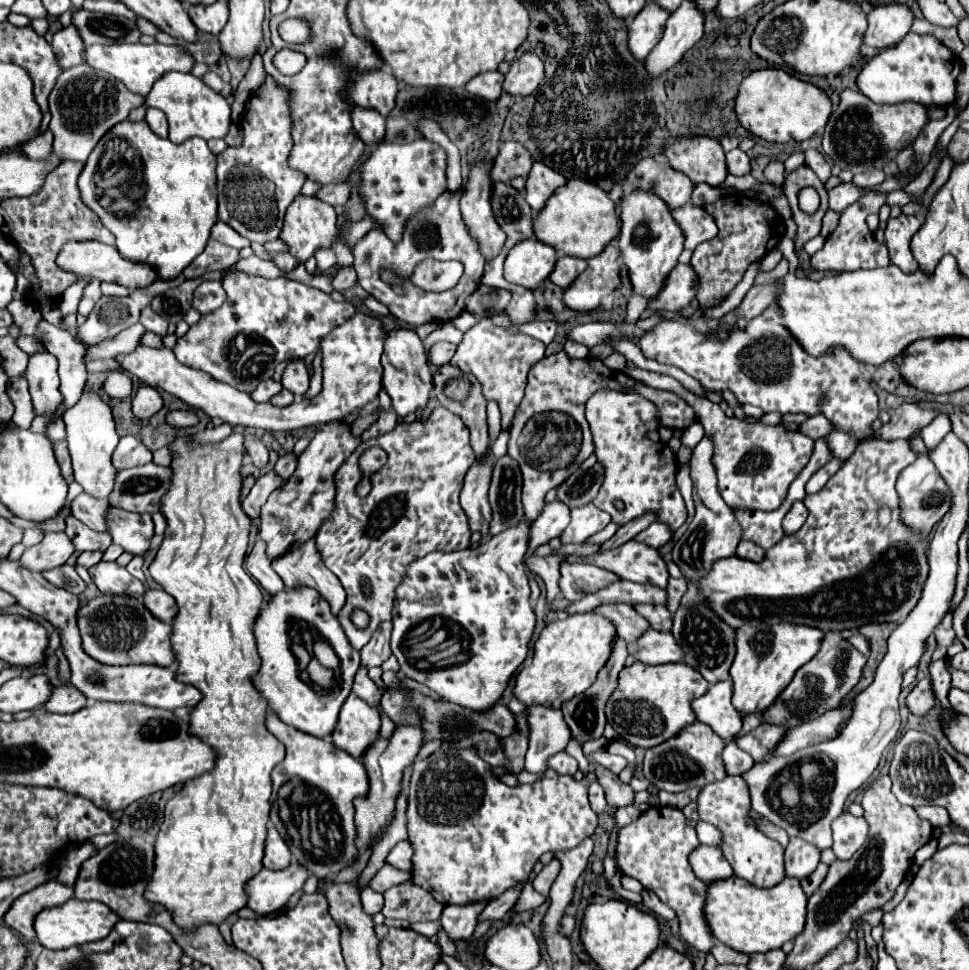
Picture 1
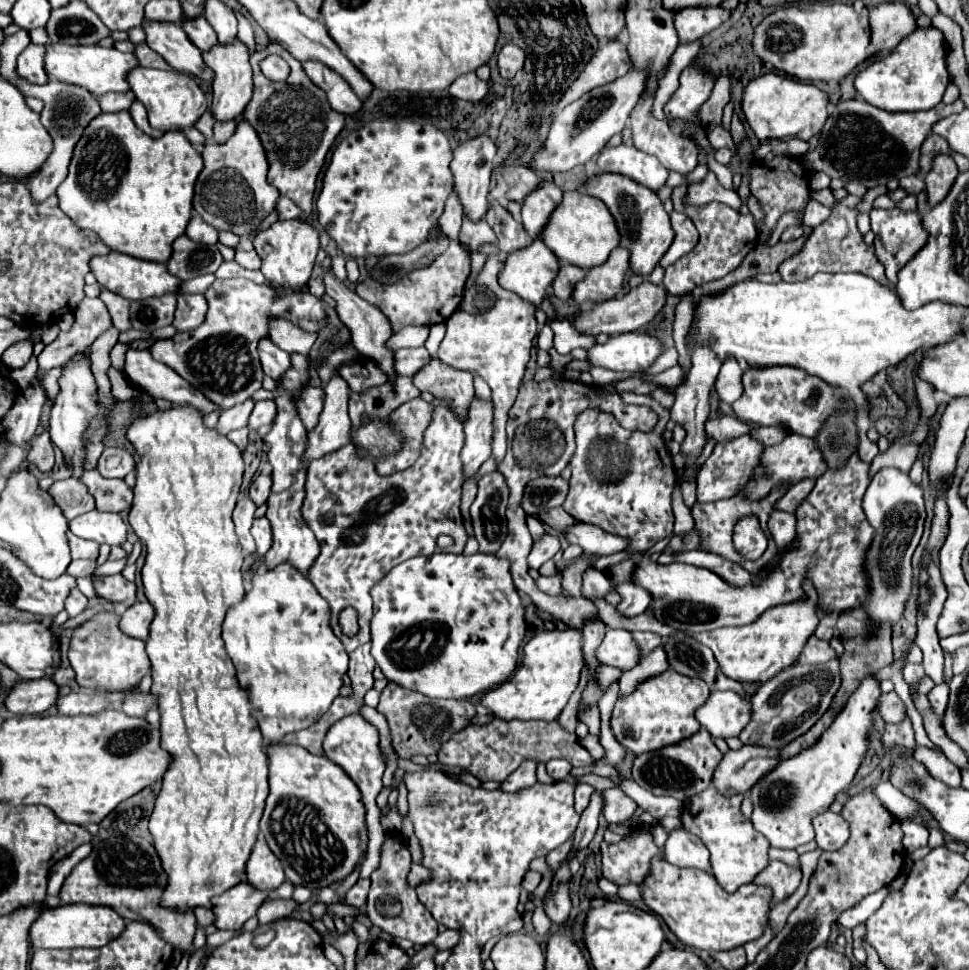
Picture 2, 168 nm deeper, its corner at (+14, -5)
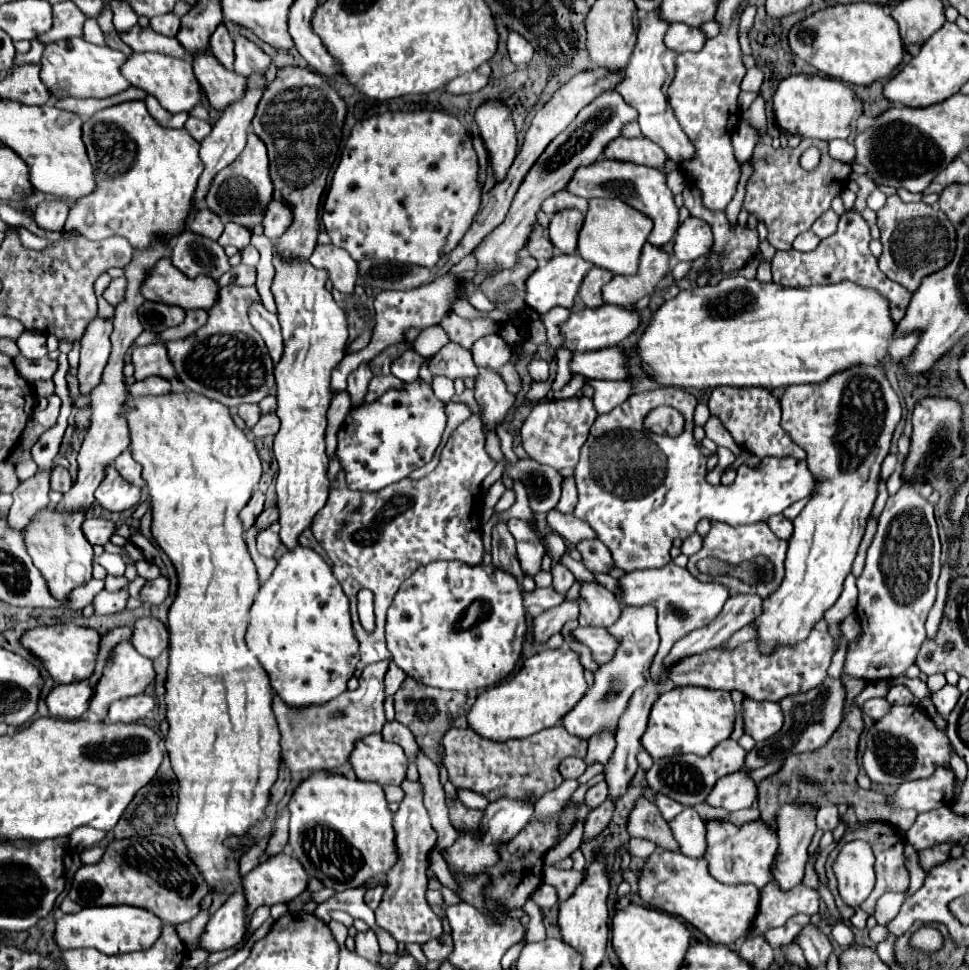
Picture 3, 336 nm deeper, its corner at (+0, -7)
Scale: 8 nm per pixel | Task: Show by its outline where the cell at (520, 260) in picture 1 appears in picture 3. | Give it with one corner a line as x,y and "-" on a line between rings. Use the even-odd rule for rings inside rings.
556,255
544,265
540,265
530,279
526,281
526,305
532,307
538,313
548,313
548,309
562,305
566,309
572,309
574,297
578,295
578,289
582,285
582,279
594,265
590,261
584,261
580,255

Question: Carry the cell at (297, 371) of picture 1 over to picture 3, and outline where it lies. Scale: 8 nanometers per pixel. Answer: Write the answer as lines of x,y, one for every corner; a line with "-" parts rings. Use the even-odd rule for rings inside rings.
254,303
248,315
250,315
250,323
254,325
254,329
262,335
272,361
278,363
282,357
284,345
282,345
282,333
280,333
280,323
278,323
276,313
270,313
262,303

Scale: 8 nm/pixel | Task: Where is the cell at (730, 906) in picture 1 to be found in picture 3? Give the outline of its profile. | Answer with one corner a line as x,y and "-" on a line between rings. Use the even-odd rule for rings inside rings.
656,849
646,865
640,869
638,895
644,903
678,915
698,927
710,941
730,945
740,937
746,937
752,927
752,917
756,915
760,891
754,885
724,885
716,881
708,871
708,861
704,857
692,859
680,851

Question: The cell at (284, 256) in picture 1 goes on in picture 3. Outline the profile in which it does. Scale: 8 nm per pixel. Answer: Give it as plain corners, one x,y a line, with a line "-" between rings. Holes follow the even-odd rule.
254,245
244,247
244,249
240,251
240,255
242,255
242,263
246,263
246,265
250,265
250,267
256,267
256,263
258,263
258,259
260,259
260,253
258,253
258,249
256,249

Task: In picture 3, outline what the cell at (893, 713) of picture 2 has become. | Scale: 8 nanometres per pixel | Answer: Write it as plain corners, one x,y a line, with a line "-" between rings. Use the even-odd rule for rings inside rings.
874,697
874,699
868,699
864,703
864,715
872,717
876,721
876,719
884,717
884,713
888,713
888,707
890,707
890,703
886,699
876,699

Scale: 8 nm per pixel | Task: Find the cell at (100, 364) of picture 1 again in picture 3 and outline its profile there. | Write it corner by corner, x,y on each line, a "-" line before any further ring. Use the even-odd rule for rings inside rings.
154,375
154,377
142,379
142,383
136,381
134,385
130,385
130,391
132,395
166,395
172,391
172,385
164,377

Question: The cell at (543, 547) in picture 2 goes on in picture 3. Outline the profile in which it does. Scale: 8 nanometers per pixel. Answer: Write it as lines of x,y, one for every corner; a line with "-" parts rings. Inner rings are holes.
556,563
556,565
552,567
552,575
554,575
552,587
554,587
558,593
562,593
562,595
566,595
568,589
572,587
572,583
576,581
574,575
572,575
564,565
560,565
560,563

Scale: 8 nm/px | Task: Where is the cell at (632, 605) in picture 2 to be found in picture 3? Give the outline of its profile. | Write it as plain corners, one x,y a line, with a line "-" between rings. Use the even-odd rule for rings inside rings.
644,605
640,609
622,609
620,619
608,629
608,633
618,641
618,649
612,661
598,667
598,671
594,673
594,685
588,687
578,705
562,717
564,729
582,741
590,741
592,735
600,735
604,731
616,733
618,721
626,711
630,697
634,695
634,691
646,685
644,673
650,669
660,645
656,631
656,609
652,609
650,605

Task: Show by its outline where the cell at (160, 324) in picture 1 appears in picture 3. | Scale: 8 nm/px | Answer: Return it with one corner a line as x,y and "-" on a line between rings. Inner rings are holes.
118,277
118,279
112,279
110,285
104,289
104,297
110,305
118,305
122,299
124,299
124,289
126,289
126,281
124,277

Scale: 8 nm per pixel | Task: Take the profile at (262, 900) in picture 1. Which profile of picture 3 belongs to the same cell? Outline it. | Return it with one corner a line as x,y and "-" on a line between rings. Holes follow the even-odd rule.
234,893
206,923
200,935
200,947
208,953
238,945
244,937
244,895

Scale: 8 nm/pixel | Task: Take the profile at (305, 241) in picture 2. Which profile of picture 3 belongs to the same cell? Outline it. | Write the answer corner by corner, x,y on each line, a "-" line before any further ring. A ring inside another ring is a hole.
274,259
276,277
272,293
276,301
278,321
282,325
284,353
274,367
278,389
278,411
282,421
274,439
274,457
278,461
278,511
280,511
280,539
288,549
298,545
298,535
312,525
312,517
326,505
330,481
326,477
328,457
324,451
326,411
332,399
328,393
330,373
342,361
348,345
348,327
344,311
324,287
328,273
316,269
308,261
300,265
280,265

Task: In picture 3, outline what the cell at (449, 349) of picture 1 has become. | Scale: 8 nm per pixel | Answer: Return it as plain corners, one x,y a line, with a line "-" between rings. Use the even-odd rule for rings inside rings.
406,351
404,355
400,355
398,359
392,361
392,375
398,377
400,381
404,383
412,383
414,379
418,379
418,371
420,371
420,365
422,365
424,357
418,355
416,351

